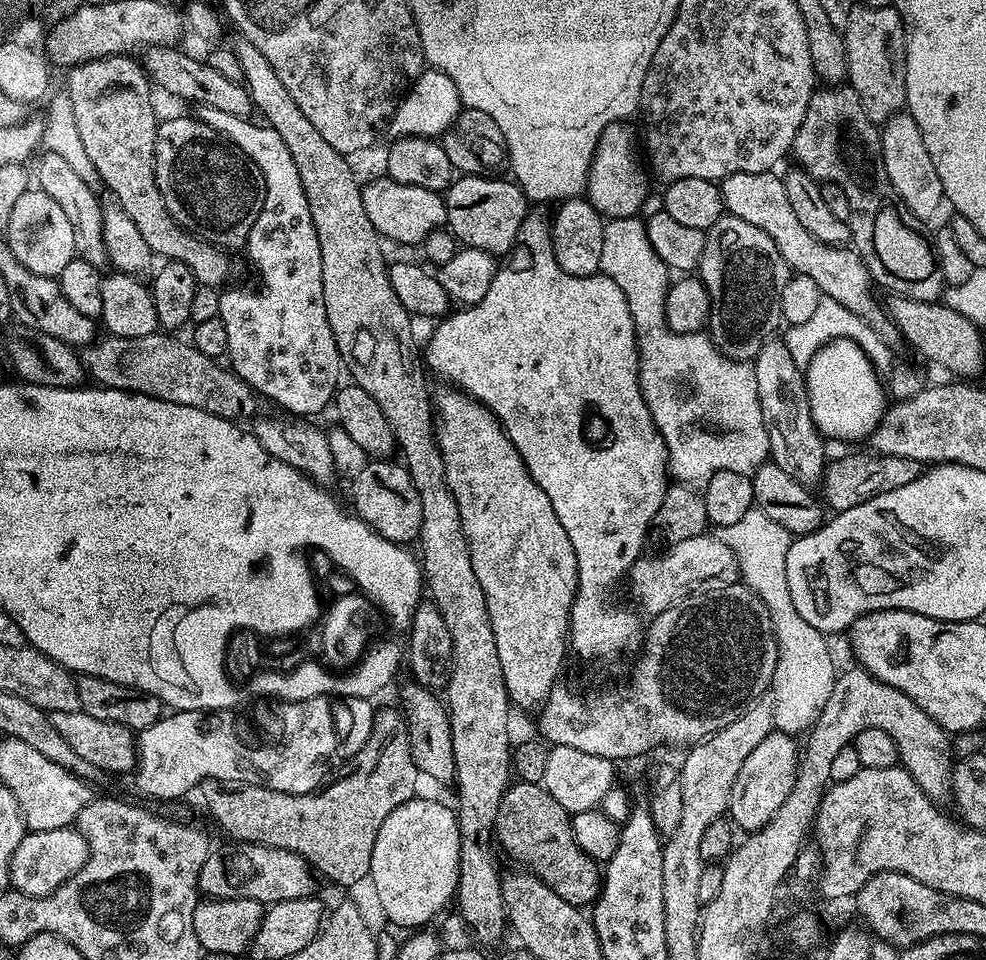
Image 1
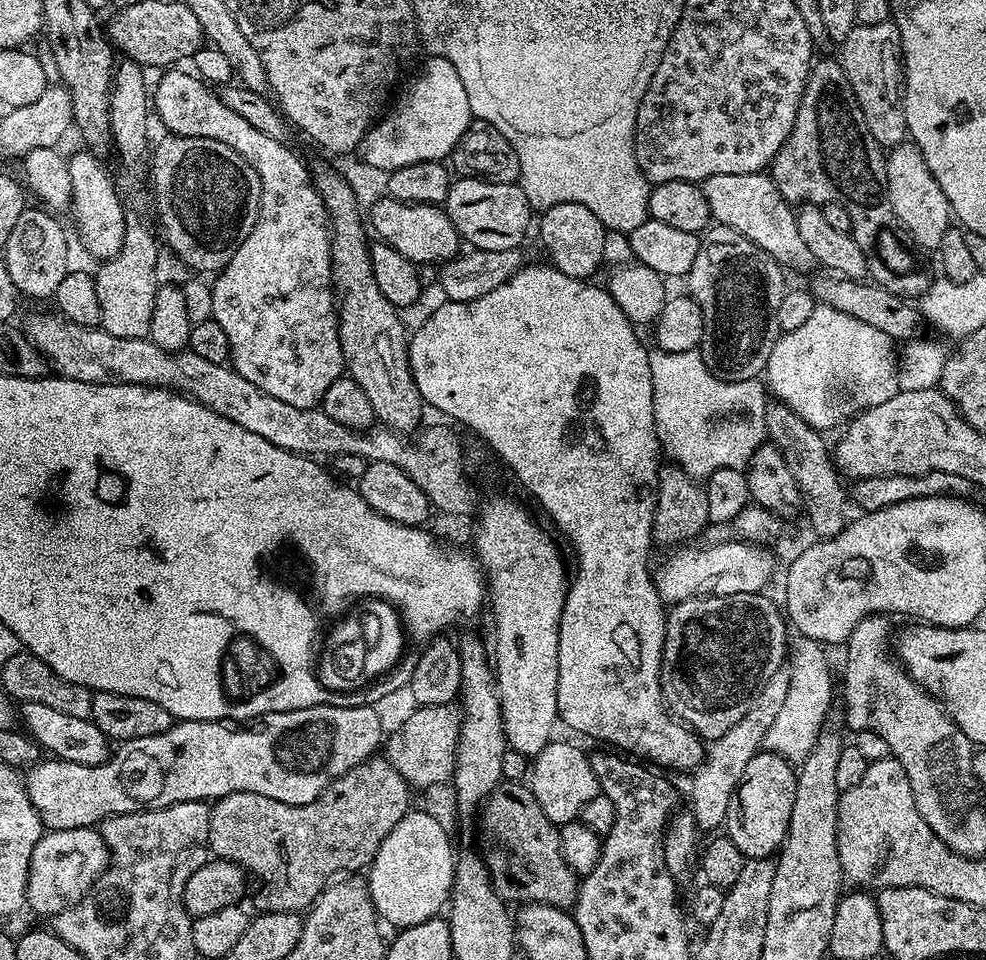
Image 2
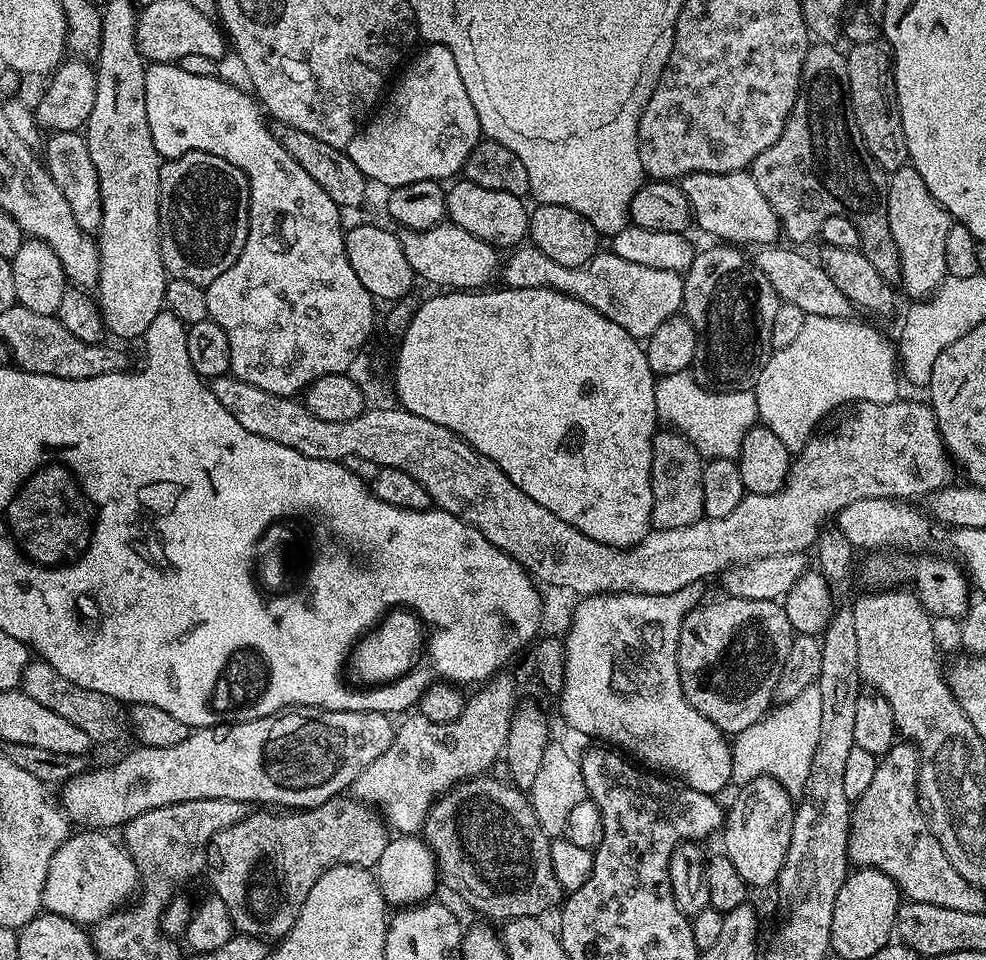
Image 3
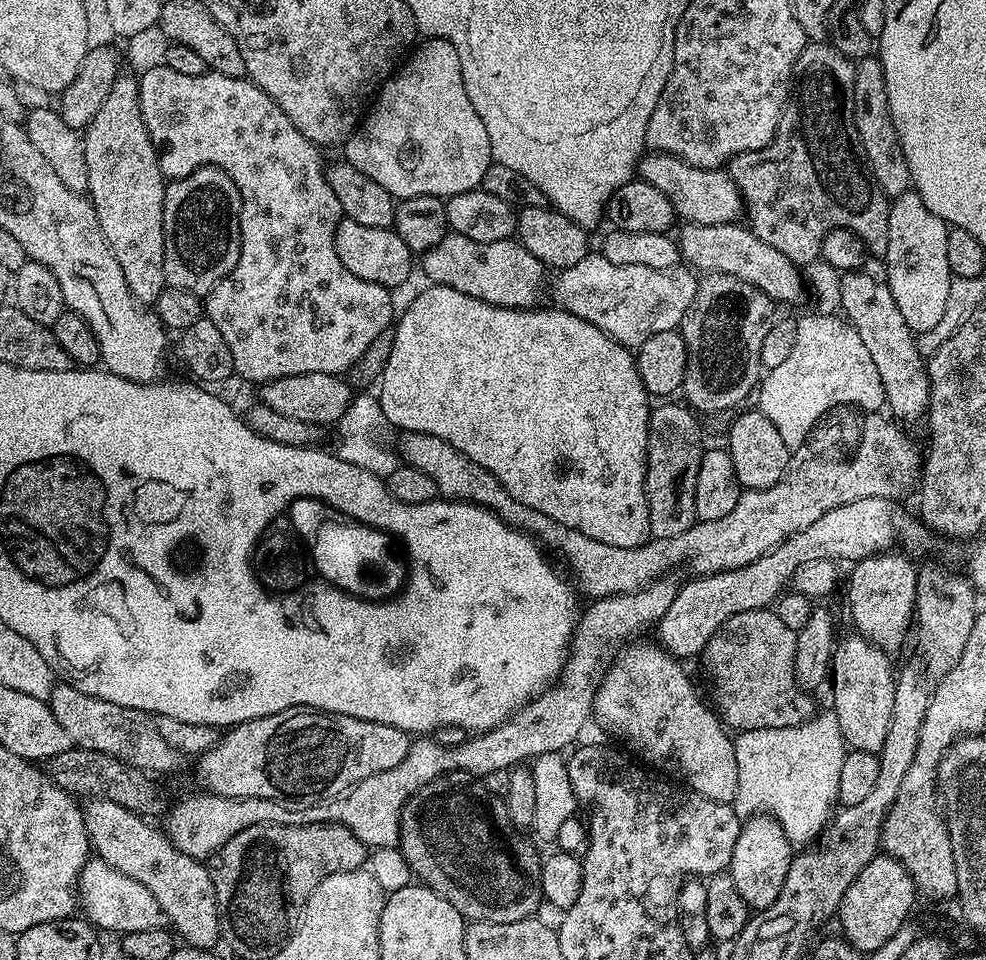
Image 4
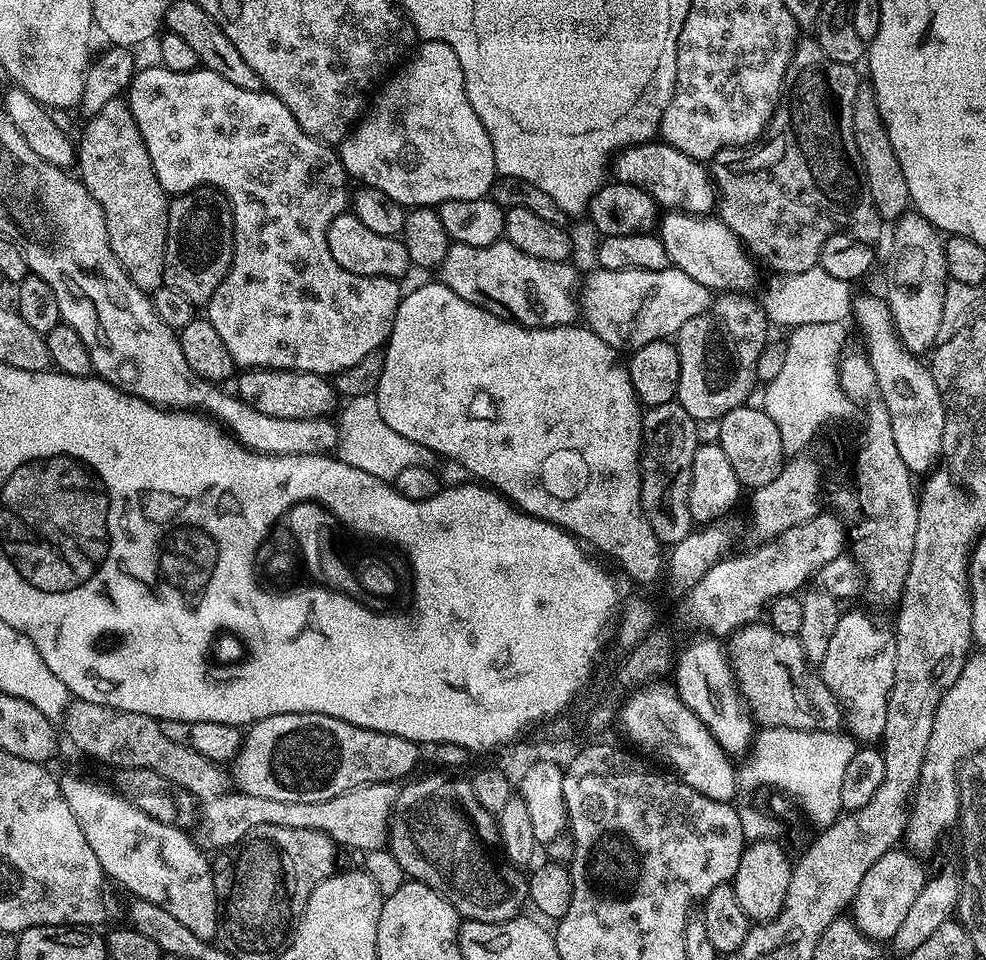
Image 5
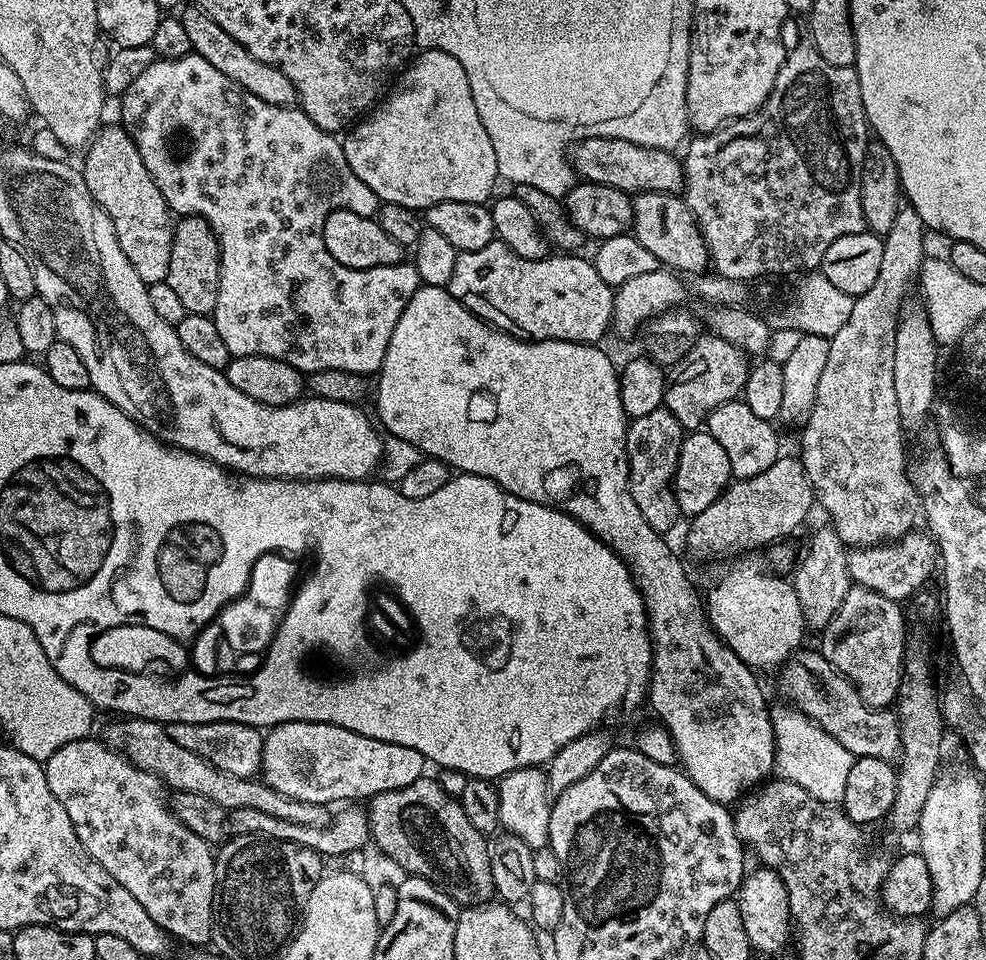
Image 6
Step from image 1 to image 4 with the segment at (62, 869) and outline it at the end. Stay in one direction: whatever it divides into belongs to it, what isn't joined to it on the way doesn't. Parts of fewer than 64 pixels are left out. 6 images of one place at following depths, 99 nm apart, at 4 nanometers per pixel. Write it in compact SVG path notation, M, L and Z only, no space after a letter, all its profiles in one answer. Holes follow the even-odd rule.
M97 856L89 857L80 872L78 881L78 900L81 911L93 927L121 936L126 933L140 933L163 927L166 922L164 912L154 898L154 894L142 883L121 871L114 870L105 860Z

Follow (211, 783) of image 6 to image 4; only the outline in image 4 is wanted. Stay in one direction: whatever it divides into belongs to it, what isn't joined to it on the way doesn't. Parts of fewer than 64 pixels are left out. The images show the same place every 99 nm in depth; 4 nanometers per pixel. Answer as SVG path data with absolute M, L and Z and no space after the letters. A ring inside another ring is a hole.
M67 682L57 683L46 703L54 718L62 722L66 734L70 734L72 743L77 748L110 754L111 757L132 767L141 768L149 774L172 772L182 763L180 752L174 750L174 746L168 745L162 734L158 734L155 719L147 712L134 710L130 706L118 706L118 702L106 702L90 694L82 694L82 690Z

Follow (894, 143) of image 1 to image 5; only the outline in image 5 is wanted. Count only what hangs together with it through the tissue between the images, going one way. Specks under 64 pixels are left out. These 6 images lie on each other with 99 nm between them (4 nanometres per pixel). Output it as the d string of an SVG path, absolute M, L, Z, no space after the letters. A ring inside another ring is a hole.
M915 210L905 212L895 221L894 228L896 261L892 264L892 281L886 291L888 309L904 349L913 354L928 354L940 340L939 327L943 320L944 289L948 280L944 240L937 228Z

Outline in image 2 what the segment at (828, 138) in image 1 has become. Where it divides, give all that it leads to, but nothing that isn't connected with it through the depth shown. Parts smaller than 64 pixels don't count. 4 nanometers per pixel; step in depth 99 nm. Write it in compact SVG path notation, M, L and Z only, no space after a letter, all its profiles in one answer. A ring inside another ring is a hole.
M817 59L813 63L794 118L794 130L790 138L786 138L784 148L773 158L770 175L782 198L793 206L801 203L804 184L810 183L812 176L829 176L840 191L838 196L844 209L850 214L851 234L866 258L871 279L895 296L920 298L924 295L930 277L916 261L917 253L906 243L901 222L894 214L894 206L890 206L885 149L874 142L874 134L866 130L866 118L862 118L862 110L839 59Z

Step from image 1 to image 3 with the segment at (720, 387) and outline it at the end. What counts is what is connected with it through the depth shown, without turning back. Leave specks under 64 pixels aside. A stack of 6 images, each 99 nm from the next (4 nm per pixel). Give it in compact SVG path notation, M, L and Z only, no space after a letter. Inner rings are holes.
M691 371L678 372L670 374L669 376L661 376L656 381L656 414L661 425L667 426L671 431L681 432L695 448L700 451L701 456L708 460L717 460L718 458L726 458L731 460L739 457L740 447L742 446L742 438L746 438L746 434L751 428L757 427L758 424L758 402L756 401L755 391L749 390L747 392L714 392L711 388L700 383Z

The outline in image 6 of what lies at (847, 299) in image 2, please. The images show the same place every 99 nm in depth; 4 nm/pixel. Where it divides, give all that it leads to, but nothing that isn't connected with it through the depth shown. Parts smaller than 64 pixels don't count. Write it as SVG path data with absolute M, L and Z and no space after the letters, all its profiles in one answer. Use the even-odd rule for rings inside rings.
M637 192L632 196L631 235L635 236L654 258L658 258L665 269L675 270L680 274L703 273L709 267L710 257L704 235L700 233L694 214L688 209L683 195L674 192Z

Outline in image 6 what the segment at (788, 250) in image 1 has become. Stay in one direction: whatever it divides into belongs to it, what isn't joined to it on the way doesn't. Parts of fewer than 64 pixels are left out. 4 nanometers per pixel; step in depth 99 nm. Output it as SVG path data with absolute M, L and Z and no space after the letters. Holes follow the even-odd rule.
M595 136L578 140L570 149L570 163L577 177L589 184L605 184L623 192L674 192L684 191L684 165L669 150L658 150L626 142L622 138Z

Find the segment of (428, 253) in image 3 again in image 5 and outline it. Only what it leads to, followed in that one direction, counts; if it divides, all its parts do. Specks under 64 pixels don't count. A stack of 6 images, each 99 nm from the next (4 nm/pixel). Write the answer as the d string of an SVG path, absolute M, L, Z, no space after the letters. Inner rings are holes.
M503 238L490 246L466 246L452 242L446 250L446 258L440 263L438 280L454 290L458 298L485 308L490 314L504 320L515 320L526 328L566 328L575 325L576 315L582 312L581 305L580 308L576 305L576 287L580 284L580 276L570 265L568 262L546 262L530 258L530 254L522 254L522 250Z

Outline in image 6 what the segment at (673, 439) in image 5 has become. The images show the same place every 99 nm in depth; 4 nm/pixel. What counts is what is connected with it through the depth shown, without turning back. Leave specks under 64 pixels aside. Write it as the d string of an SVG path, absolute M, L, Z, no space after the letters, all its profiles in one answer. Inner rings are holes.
M663 406L632 420L626 434L630 494L638 510L642 510L642 518L646 518L649 526L661 534L668 534L682 520L672 483L678 470L678 454L682 450L685 435L686 429L680 425L678 418L674 418L674 414L670 414L670 410Z

